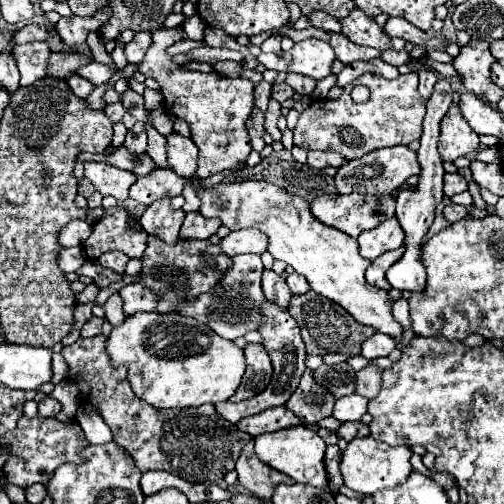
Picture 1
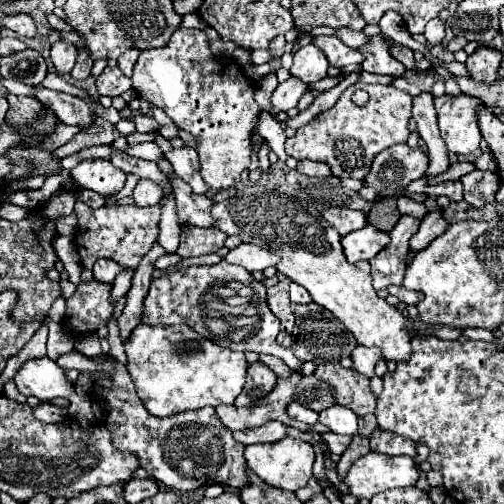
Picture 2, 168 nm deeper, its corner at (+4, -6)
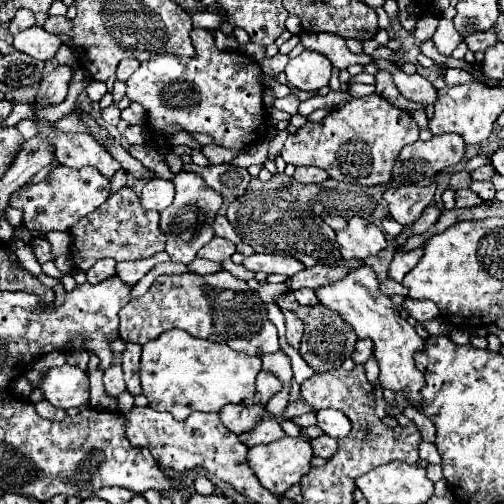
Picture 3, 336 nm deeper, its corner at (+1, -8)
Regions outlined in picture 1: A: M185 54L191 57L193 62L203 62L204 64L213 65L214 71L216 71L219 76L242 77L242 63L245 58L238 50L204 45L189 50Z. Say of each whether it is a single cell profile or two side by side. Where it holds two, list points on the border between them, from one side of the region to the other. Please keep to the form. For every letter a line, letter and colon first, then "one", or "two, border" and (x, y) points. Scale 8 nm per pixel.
A: two, border (241, 64), (232, 60), (221, 60), (213, 65)

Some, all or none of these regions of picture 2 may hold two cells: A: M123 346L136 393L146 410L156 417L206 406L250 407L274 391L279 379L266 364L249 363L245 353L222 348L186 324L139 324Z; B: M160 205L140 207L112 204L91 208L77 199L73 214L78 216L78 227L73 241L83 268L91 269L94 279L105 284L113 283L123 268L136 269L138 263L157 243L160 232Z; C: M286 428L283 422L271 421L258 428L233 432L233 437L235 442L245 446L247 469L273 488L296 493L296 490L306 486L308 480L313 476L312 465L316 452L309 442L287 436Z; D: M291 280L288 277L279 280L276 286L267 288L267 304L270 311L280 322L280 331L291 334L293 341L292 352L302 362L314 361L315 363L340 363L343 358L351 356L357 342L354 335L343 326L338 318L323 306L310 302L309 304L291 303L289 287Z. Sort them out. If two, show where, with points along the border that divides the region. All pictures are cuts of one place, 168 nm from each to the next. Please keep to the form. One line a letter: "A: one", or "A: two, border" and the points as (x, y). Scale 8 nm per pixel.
A: two, border (249, 363), (244, 384), (232, 402), (233, 404)
B: two, border (123, 267), (113, 259), (100, 257), (93, 264), (92, 268)
C: two, border (286, 435), (273, 442), (251, 443), (245, 447)
D: two, border (291, 303), (290, 307), (294, 316), (294, 325), (291, 333)

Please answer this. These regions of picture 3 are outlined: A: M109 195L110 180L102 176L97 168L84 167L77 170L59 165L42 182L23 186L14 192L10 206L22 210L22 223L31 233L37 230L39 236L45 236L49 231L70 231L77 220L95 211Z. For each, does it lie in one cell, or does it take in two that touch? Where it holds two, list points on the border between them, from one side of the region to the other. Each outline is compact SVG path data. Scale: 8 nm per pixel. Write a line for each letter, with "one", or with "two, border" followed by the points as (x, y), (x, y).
A: one

